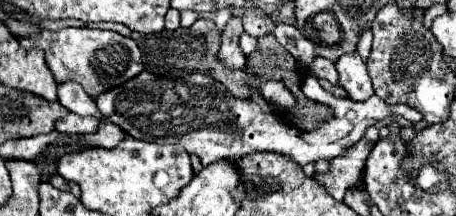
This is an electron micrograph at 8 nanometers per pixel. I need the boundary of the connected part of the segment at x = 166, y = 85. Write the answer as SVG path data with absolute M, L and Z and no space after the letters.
M142 71L140 75L136 75L136 79L114 87L114 91L98 95L94 103L106 121L124 129L130 137L156 143L182 143L188 153L200 157L202 165L210 165L220 159L240 159L242 155L256 151L276 151L292 157L300 165L318 159L330 161L338 157L344 147L358 143L370 125L388 115L402 115L408 121L418 121L418 111L414 111L412 107L390 107L376 95L372 95L364 103L354 103L352 99L336 99L331 93L323 93L318 80L312 76L304 79L302 91L309 99L334 109L334 119L310 133L300 131L288 121L262 115L260 107L256 107L252 101L232 97L232 93L222 83L202 73L192 73L188 75L188 79L172 79L156 77L148 71Z

